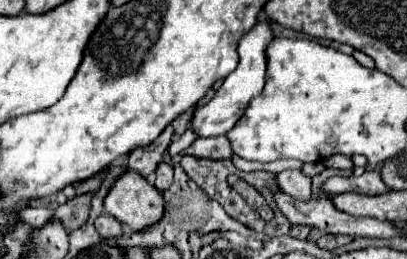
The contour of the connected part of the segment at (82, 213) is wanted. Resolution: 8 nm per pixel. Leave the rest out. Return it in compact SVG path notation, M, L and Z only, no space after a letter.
M94 191L92 193L84 193L84 195L78 195L74 197L72 201L60 205L52 219L60 221L66 229L66 233L72 233L76 231L78 227L82 227L86 221L88 221L88 215L90 215L90 199L94 197Z

